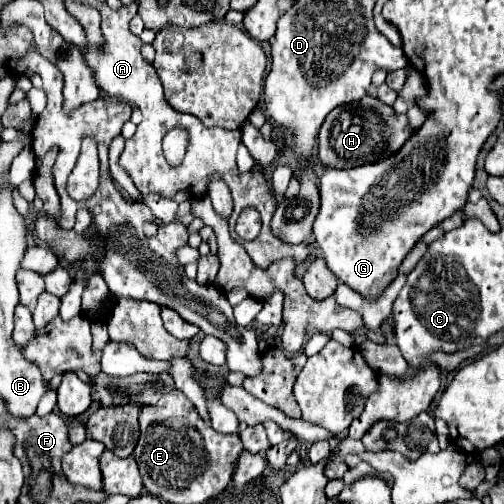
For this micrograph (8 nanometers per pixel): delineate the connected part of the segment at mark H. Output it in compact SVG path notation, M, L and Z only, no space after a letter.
M367 95L357 103L335 107L327 115L319 131L319 161L325 167L337 169L375 163L397 153L411 133L413 129L407 123L407 115L399 115L393 107L381 103L377 97Z

